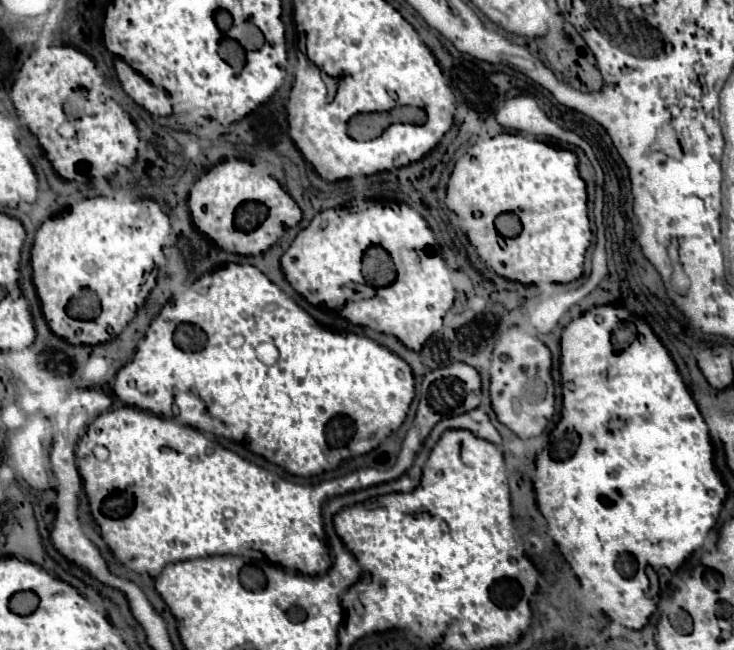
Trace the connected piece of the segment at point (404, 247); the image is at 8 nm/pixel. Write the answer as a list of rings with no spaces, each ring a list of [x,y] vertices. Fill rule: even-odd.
[[[404,203],[368,205],[368,209],[356,213],[348,209],[330,209],[316,215],[290,243],[280,259],[280,267],[286,281],[310,305],[328,307],[354,325],[394,335],[412,351],[422,349],[426,339],[442,327],[442,317],[454,305],[452,279],[438,253],[438,243],[432,237],[428,223]],[[372,245],[384,247],[396,265],[396,281],[382,289],[364,285],[362,259]],[[352,285],[358,285],[356,293]],[[364,289],[371,290],[374,297],[356,299]]]

